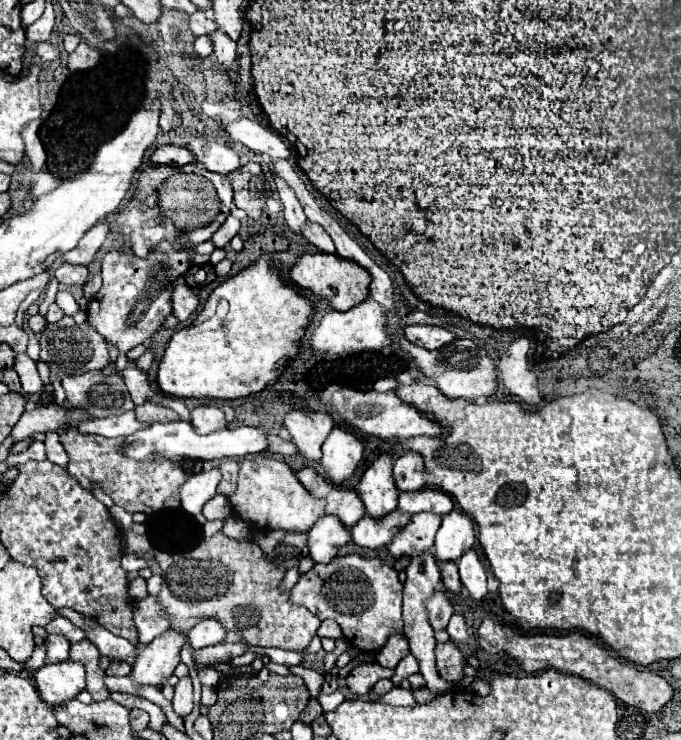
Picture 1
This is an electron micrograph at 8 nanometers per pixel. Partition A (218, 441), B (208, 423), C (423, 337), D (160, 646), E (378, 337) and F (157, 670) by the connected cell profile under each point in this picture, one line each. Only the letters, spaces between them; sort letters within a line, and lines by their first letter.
A
B
C
D F
E

